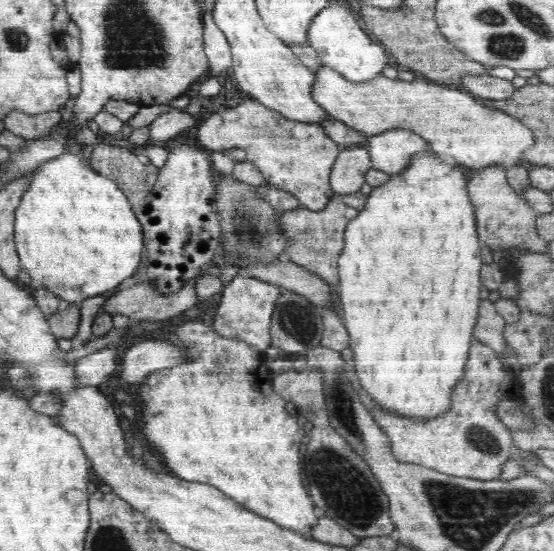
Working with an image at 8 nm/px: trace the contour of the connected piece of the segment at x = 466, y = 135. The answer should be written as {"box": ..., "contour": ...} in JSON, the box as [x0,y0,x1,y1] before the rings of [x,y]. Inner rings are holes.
{"box":[312,65,537,170],"contour":[[[324,65],[315,74],[317,74],[317,84],[312,89],[312,95],[317,103],[332,119],[343,122],[366,137],[376,137],[392,129],[406,129],[426,140],[436,156],[443,156],[457,166],[476,168],[476,170],[486,168],[508,170],[514,166],[526,164],[524,157],[527,151],[537,146],[536,135],[533,134],[531,127],[501,110],[484,106],[482,100],[475,98],[471,93],[457,90],[455,86],[446,88],[446,85],[430,83],[421,77],[413,82],[390,80],[383,75],[372,82],[355,85],[354,82],[346,81],[342,74]]]}

